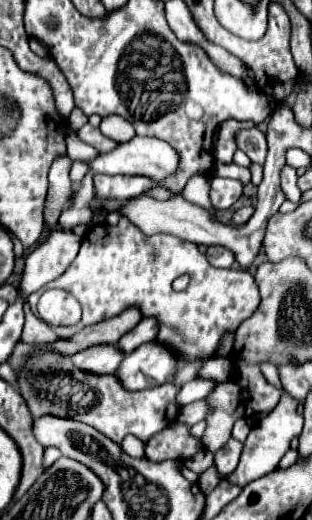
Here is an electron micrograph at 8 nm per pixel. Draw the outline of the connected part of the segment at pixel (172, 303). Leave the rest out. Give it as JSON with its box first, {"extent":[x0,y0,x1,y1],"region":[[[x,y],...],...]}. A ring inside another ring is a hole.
{"extent":[29,221,259,359],"region":[[[119,221],[117,227],[97,225],[93,227],[79,249],[75,261],[67,267],[67,271],[41,287],[39,291],[29,295],[29,307],[37,315],[37,301],[47,289],[65,289],[69,291],[83,307],[83,317],[73,327],[53,327],[57,337],[65,339],[79,329],[117,317],[129,307],[139,307],[143,317],[155,317],[159,323],[159,333],[155,337],[157,343],[167,345],[179,357],[195,357],[207,359],[219,351],[221,339],[225,333],[233,333],[245,319],[249,319],[259,303],[259,289],[255,277],[239,267],[215,269],[207,263],[207,257],[199,253],[197,245],[191,241],[179,241],[179,237],[171,237],[167,233],[147,237],[139,233],[129,221]],[[105,227],[103,237],[97,235],[95,229]],[[179,275],[189,275],[189,287],[183,293],[175,293],[171,283]]]}

